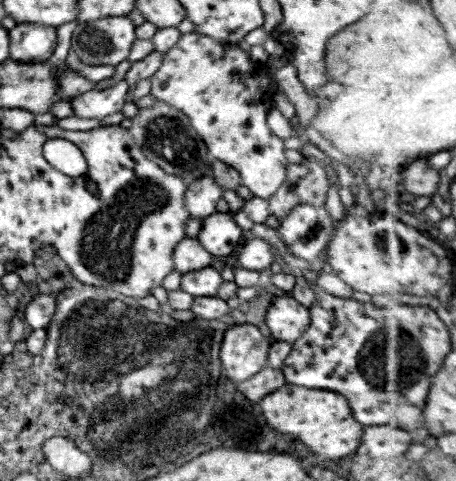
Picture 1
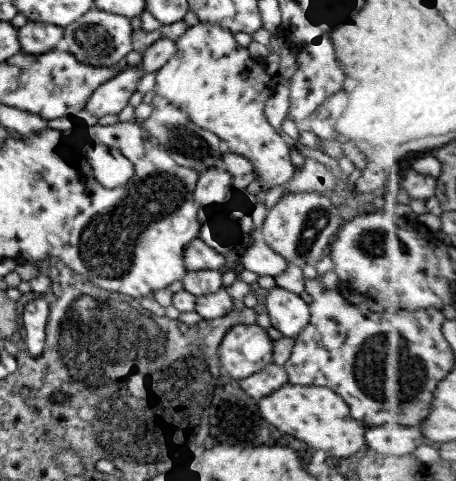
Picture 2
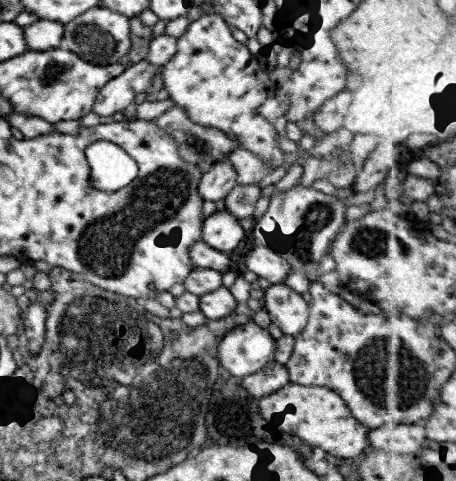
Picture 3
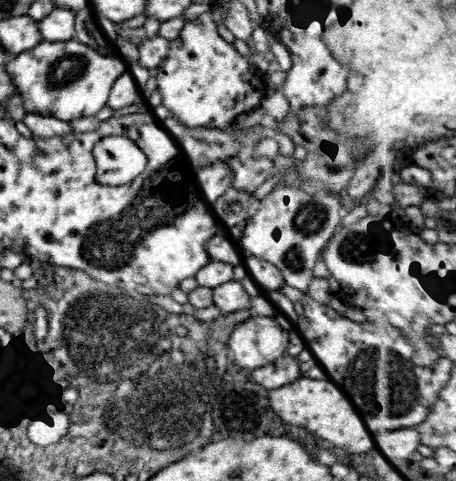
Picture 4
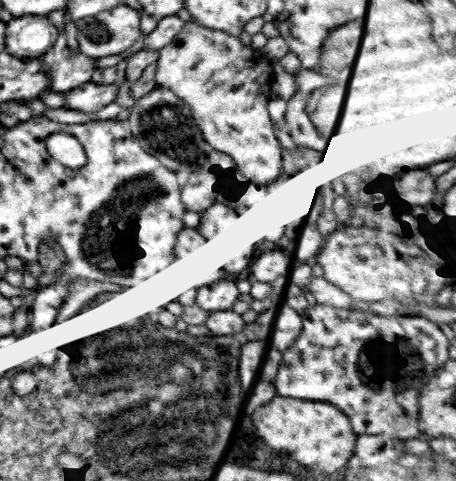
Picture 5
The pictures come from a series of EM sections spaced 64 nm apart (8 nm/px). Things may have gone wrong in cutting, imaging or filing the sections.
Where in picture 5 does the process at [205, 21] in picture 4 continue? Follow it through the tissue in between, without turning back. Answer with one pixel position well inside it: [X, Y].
[227, 87]

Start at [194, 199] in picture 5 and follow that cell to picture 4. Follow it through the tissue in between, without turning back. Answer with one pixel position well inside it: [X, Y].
[209, 183]

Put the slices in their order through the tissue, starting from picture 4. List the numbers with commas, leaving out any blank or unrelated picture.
4, 3, 2, 1, 5

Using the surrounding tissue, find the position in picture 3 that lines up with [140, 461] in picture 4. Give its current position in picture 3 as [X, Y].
[133, 466]

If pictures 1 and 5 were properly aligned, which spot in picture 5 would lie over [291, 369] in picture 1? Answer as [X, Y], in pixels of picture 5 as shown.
[283, 378]

